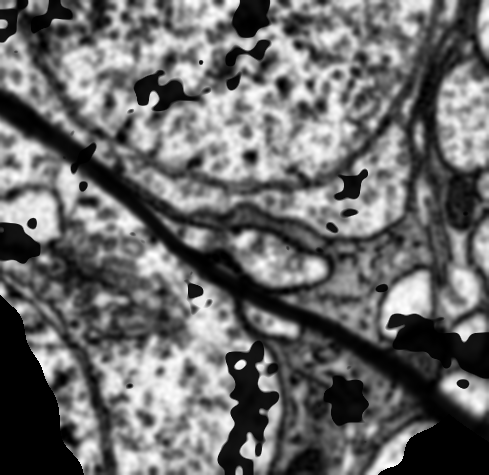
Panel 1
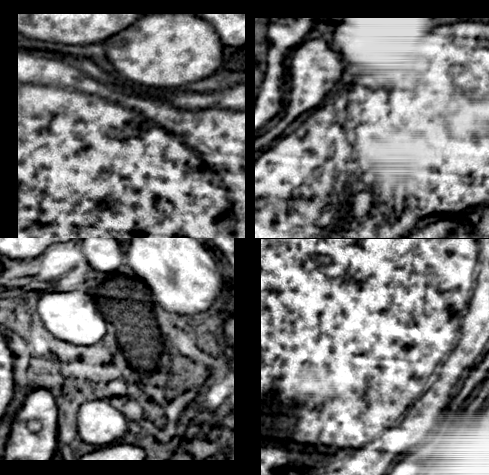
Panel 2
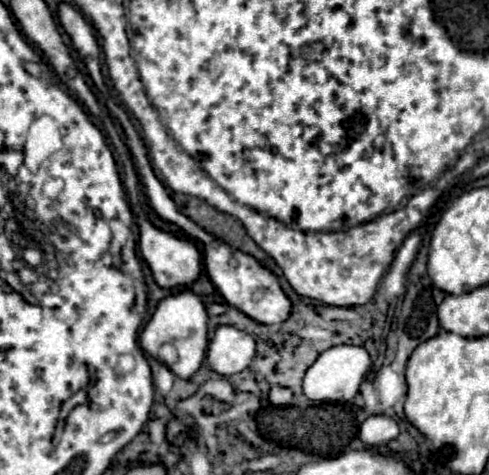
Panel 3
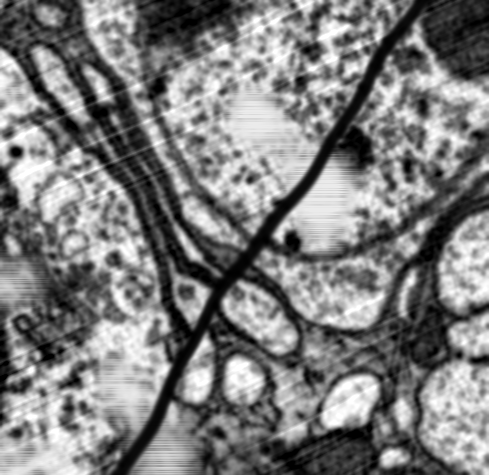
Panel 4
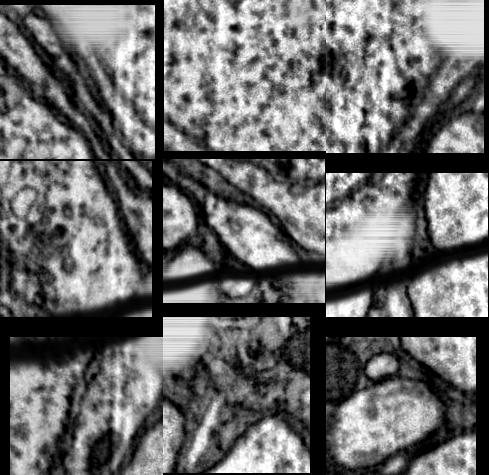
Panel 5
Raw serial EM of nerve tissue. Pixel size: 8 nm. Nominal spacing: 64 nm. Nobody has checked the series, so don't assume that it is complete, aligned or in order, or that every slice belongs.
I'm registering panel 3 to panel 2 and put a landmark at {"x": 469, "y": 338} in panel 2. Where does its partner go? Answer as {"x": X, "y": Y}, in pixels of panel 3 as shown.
{"x": 172, "y": 160}

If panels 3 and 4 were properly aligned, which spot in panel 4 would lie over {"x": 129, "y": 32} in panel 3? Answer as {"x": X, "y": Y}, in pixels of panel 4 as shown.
{"x": 147, "y": 85}

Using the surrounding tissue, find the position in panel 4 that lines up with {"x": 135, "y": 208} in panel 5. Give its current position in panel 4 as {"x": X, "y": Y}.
{"x": 183, "y": 274}

